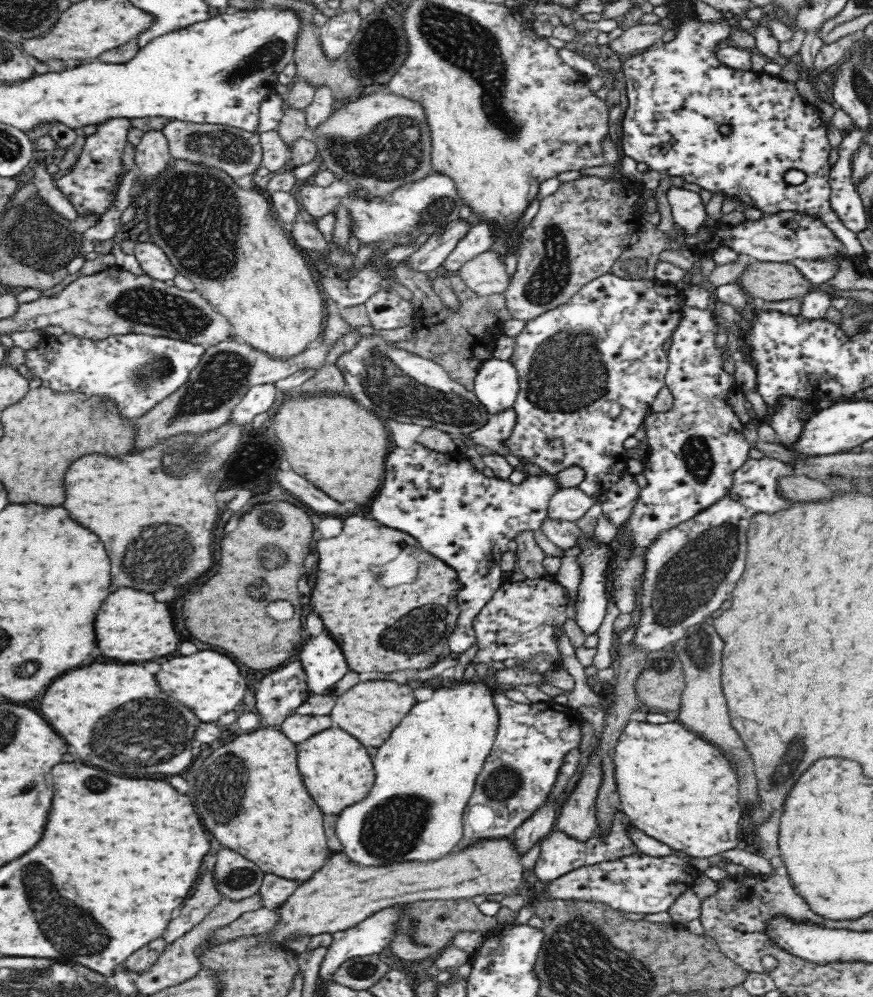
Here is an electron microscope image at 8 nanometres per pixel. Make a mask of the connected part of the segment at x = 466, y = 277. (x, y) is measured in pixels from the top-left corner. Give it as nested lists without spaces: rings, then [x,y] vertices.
[[[488,250],[465,262],[458,274],[470,290],[484,296],[504,293],[510,280],[504,257],[495,250]]]

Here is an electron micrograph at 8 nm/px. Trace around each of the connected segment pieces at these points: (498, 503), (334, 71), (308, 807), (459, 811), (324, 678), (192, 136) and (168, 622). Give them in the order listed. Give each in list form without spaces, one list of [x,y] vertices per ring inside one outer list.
[[[418,442],[408,449],[395,447],[385,461],[384,484],[370,506],[378,522],[410,534],[425,552],[447,562],[458,573],[461,584],[458,597],[460,614],[456,628],[447,638],[448,651],[458,654],[462,654],[477,640],[473,622],[504,579],[500,573],[500,558],[508,550],[508,542],[520,532],[538,530],[547,518],[551,496],[562,488],[555,475],[546,472],[536,476],[528,475],[519,484],[502,481],[501,477],[496,476],[488,478],[472,465],[466,455],[458,450],[451,453],[429,450]]]
[[[306,19],[301,20],[301,29],[296,40],[296,78],[307,80],[312,86],[325,84],[332,89],[335,104],[346,102],[356,92],[358,80],[350,76],[344,56],[333,62],[324,55],[316,27]]]
[[[269,725],[248,734],[238,734],[236,740],[214,750],[204,760],[204,766],[196,762],[196,782],[192,782],[192,802],[196,804],[196,812],[200,814],[204,826],[214,834],[214,838],[220,844],[240,852],[265,874],[274,874],[304,883],[334,852],[328,847],[324,836],[322,812],[316,806],[316,802],[310,798],[308,790],[304,788],[296,764],[296,754],[298,754],[296,744],[282,734],[280,727]]]
[[[474,678],[470,681],[462,680],[460,682],[455,681],[454,686],[444,688],[434,688],[432,690],[432,696],[426,702],[418,702],[404,718],[404,722],[400,722],[400,726],[396,726],[396,730],[392,732],[392,736],[386,740],[386,744],[382,744],[378,748],[378,754],[374,756],[374,768],[376,768],[376,784],[374,788],[370,790],[370,794],[354,804],[354,806],[348,806],[342,814],[338,814],[338,818],[335,824],[335,833],[339,838],[343,846],[343,853],[348,856],[352,862],[356,862],[356,865],[361,866],[389,866],[397,864],[398,862],[406,862],[406,860],[438,860],[442,856],[446,856],[448,852],[455,850],[458,846],[458,842],[463,837],[463,816],[467,809],[468,801],[474,790],[474,782],[478,778],[478,774],[482,770],[484,760],[491,754],[493,750],[493,744],[495,743],[495,736],[499,727],[499,714],[495,705],[495,696],[490,689],[490,683],[484,682],[479,678]]]
[[[322,630],[320,636],[308,638],[296,658],[302,662],[312,694],[329,693],[338,678],[348,672],[348,662],[342,648],[328,634],[328,630]]]
[[[176,119],[170,121],[161,130],[169,142],[169,151],[176,160],[189,160],[190,162],[200,162],[206,166],[215,166],[225,170],[232,178],[242,178],[245,174],[253,174],[260,168],[263,159],[263,148],[259,134],[248,132],[242,129],[233,129],[226,125],[203,125],[193,122],[182,122]]]
[[[124,586],[114,590],[104,600],[104,606],[96,616],[96,636],[102,656],[110,658],[112,662],[152,660],[156,656],[166,656],[174,652],[180,644],[168,604],[158,602],[148,592]]]

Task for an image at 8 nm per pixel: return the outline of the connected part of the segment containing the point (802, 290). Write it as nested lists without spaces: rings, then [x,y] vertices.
[[[793,262],[750,263],[738,283],[758,303],[802,298],[814,287]]]

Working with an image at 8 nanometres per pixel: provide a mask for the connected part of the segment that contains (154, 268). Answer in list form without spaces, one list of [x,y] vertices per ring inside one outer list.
[[[137,244],[135,256],[144,274],[149,277],[171,283],[176,276],[177,270],[166,258],[164,250],[157,248],[154,244]]]

